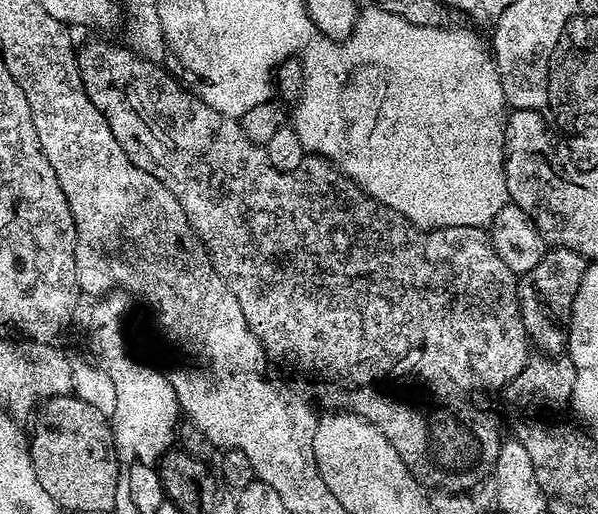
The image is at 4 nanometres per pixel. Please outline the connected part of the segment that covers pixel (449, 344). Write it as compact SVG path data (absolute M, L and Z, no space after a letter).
M91 42L84 50L82 47L78 51L77 57L87 95L105 116L113 136L117 136L117 144L125 148L125 156L129 156L129 160L133 160L137 168L157 176L157 180L161 180L161 184L165 184L169 192L173 192L189 224L203 241L213 268L221 276L221 280L225 280L229 292L237 296L237 304L241 304L241 312L245 312L245 320L259 337L263 349L272 355L280 354L293 369L300 370L335 390L336 400L343 405L340 407L346 408L352 414L359 414L362 418L368 418L385 436L385 440L389 440L389 444L397 448L397 456L401 456L401 460L420 483L453 494L474 491L488 477L488 468L494 467L501 441L499 422L491 411L491 401L510 382L512 385L518 379L519 373L527 366L529 357L529 339L519 307L519 280L509 264L505 264L505 260L497 256L497 248L493 248L490 233L482 226L420 230L405 216L401 216L401 212L381 204L376 198L370 198L328 158L304 157L301 165L293 172L281 172L273 168L266 149L245 136L240 119L223 115L217 109L211 108L190 89L182 90L178 80L173 75L166 74L162 65L144 58L126 45Z

